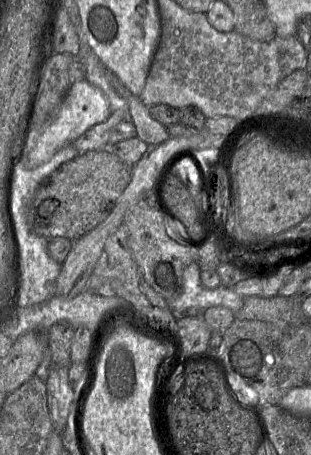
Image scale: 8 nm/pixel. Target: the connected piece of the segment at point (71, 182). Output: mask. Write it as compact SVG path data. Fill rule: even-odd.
M109 149L82 153L66 162L37 188L29 201L29 225L31 230L49 240L57 237L64 237L73 241L78 240L109 215L131 180L132 167L110 152Z

